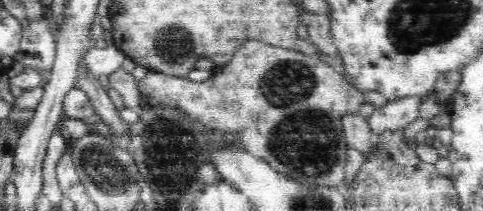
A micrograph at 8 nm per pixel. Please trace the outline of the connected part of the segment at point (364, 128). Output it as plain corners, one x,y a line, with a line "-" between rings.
360,114
345,115
342,118
348,148
356,153
370,152
376,145
376,135
367,118

